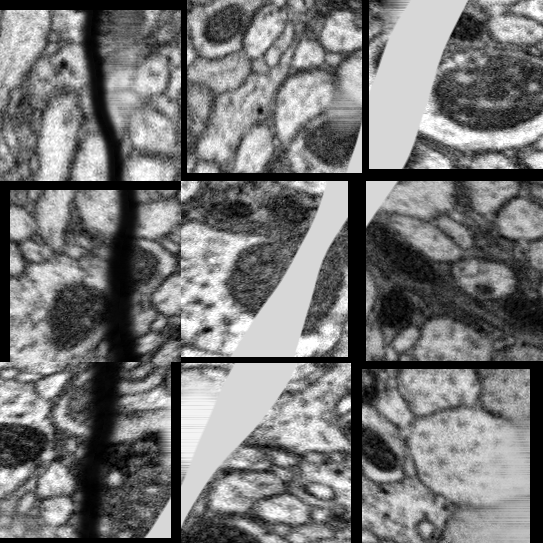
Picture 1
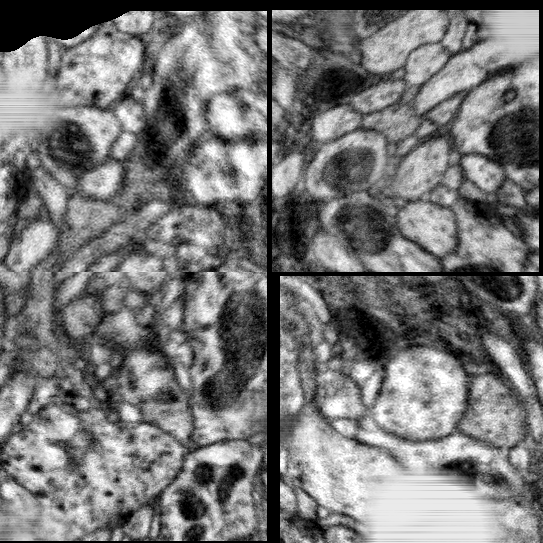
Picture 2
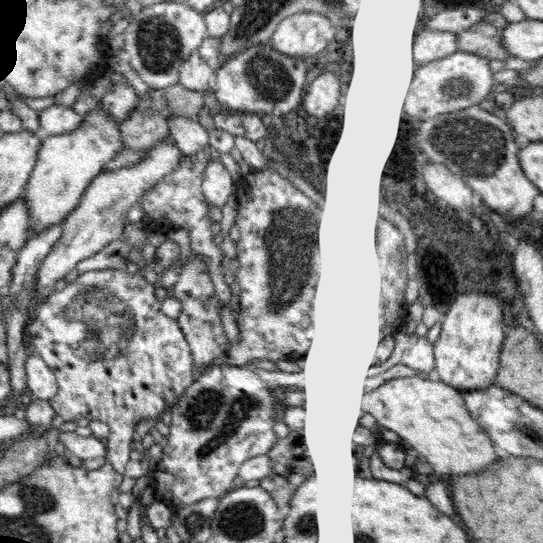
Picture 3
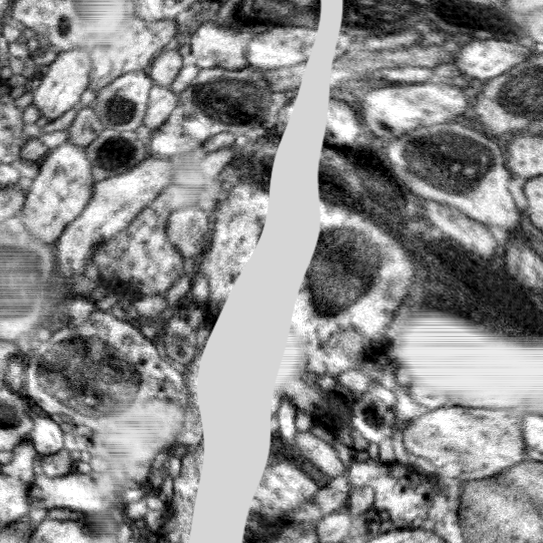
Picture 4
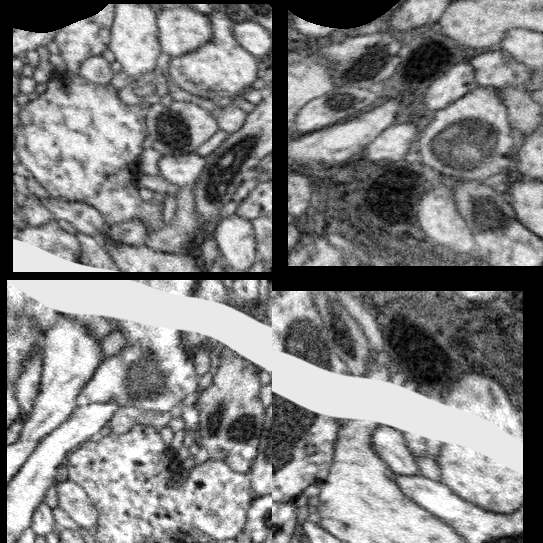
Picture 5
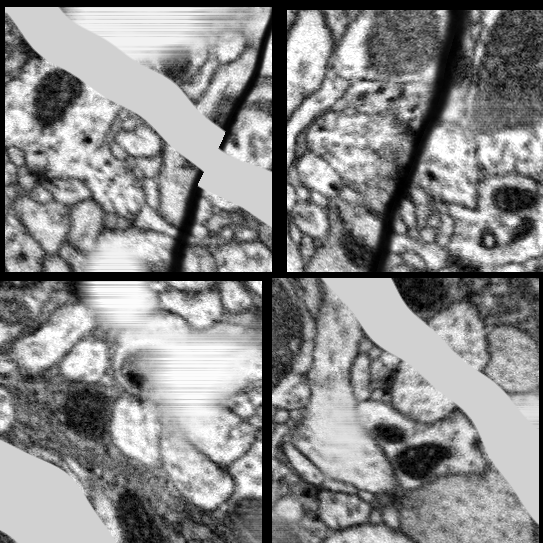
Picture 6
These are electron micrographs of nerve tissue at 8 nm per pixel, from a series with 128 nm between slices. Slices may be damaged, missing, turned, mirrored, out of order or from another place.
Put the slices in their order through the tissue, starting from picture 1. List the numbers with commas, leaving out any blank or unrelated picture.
1, 4, 3, 2, 5, 6

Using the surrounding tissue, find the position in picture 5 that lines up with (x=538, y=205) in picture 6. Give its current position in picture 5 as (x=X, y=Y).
(x=276, y=537)

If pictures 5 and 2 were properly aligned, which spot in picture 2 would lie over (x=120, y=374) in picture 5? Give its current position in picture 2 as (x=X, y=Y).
(x=16, y=360)

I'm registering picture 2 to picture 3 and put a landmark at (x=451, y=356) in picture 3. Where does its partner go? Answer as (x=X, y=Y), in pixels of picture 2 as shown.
(x=398, y=410)

